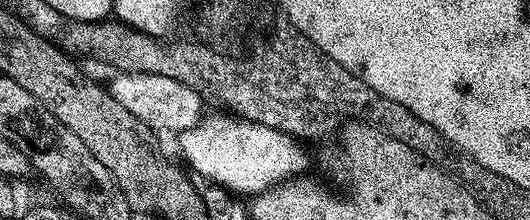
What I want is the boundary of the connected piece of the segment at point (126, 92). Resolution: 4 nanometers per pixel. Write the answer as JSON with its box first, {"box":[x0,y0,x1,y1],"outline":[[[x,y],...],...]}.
{"box":[110,72,206,136],"outline":[[[120,72],[115,76],[117,78],[110,83],[110,89],[118,104],[122,104],[126,112],[130,112],[154,132],[165,130],[172,136],[178,136],[184,130],[194,130],[201,125],[200,117],[204,114],[206,103],[198,96],[198,92],[194,92],[194,88],[186,88],[186,84],[161,74]]]}

